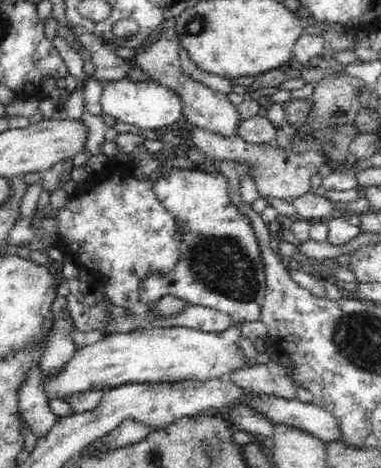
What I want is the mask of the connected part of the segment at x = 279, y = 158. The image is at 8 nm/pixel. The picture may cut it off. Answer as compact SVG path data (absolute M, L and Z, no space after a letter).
M197 127L191 130L188 140L209 158L222 162L225 160L246 162L250 166L248 175L253 178L260 198L279 198L289 203L310 190L312 185L309 179L317 173L322 164L328 162L321 148L313 148L311 151L297 154L282 149L276 144L251 144L237 135L225 137Z

